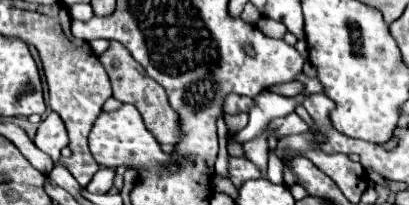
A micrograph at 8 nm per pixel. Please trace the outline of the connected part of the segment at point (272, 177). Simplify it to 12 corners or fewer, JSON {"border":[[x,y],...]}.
{"border":[[276,154],[268,162],[268,180],[284,182],[284,164]]}

